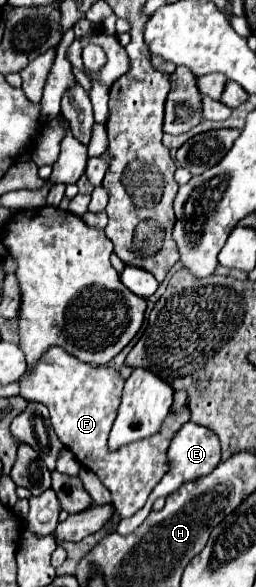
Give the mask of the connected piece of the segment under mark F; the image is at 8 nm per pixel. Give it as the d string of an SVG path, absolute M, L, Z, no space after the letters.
M51 347L47 353L43 353L43 357L39 357L31 371L25 371L25 375L19 379L19 387L19 395L45 403L49 407L51 425L57 437L65 447L69 447L69 451L73 451L81 465L89 467L99 475L101 483L111 491L113 505L121 517L131 517L137 509L145 505L153 487L169 471L165 451L171 443L171 437L185 421L189 421L187 407L181 409L177 415L169 413L157 435L135 441L131 445L121 447L117 453L111 453L107 447L107 435L117 415L123 379L115 369L89 367L87 363L77 361L61 347Z

